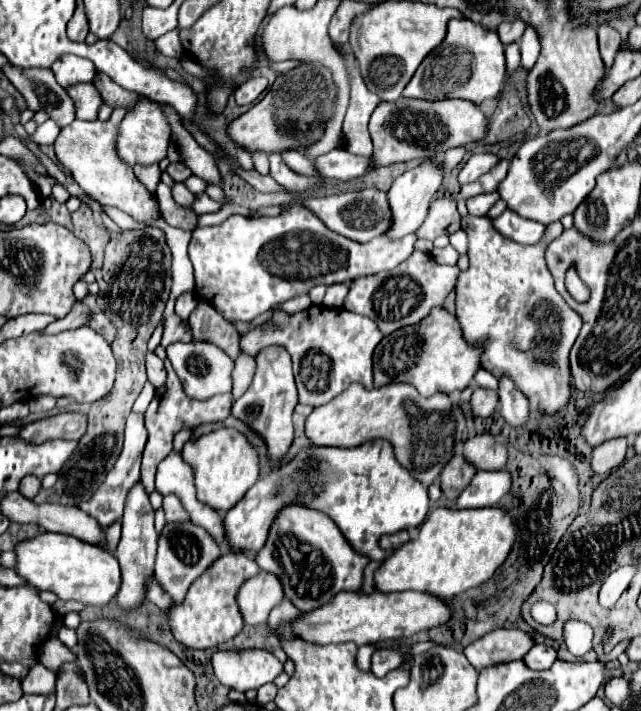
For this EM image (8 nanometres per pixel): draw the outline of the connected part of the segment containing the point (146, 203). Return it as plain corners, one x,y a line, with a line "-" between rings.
113,110
109,120
105,122
81,122
73,120
67,128
61,130
59,138
55,140
55,156
61,166
71,170
73,180
85,190
87,196
93,196
95,202
101,206
115,206
139,222
153,222
159,218
159,202
149,190
135,178
133,168
129,168
123,160
115,160
115,126
123,118
125,112

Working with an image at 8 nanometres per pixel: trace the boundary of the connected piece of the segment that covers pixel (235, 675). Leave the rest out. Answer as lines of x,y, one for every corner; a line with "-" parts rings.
243,650
243,652
215,652
213,668
219,682
231,690
247,692
257,690
267,682
273,682
283,664
265,650

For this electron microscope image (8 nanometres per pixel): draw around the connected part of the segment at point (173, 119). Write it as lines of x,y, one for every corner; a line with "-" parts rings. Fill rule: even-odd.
161,104
161,108
163,108
163,112
167,114
167,118
169,118
171,126
173,126
171,138
173,138
175,144
181,148
185,166
189,166
191,172
197,174
199,178
203,178
205,182
215,184
215,186
221,188
221,174
219,174
219,168
217,168
215,158
209,156
203,148
199,148
199,146
195,144
193,136
191,136
187,130
183,130
183,126
181,126
181,122
179,122
181,116
179,116
179,112
177,112
175,108
171,108
169,104
167,104
167,106

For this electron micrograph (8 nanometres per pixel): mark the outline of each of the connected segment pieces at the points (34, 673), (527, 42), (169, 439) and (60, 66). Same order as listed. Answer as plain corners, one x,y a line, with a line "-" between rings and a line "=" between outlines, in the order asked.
35,664
21,680
21,688
27,694
49,694
55,690
55,672
47,670
43,664
=
527,28
519,40
519,46
521,46
521,66
525,70
531,70
535,66
535,60
539,58
539,38
537,38
537,32
533,28
=
165,360
165,370
167,370
167,382
155,392
155,398
151,400
147,412
145,412
145,428
149,430
149,440
143,452
143,464
141,464
141,482
145,486
147,492
153,492
155,486
155,472
157,472
157,464
173,450
173,436
183,430
183,428
195,428
207,422
219,422
225,420
231,412
231,394
219,394
213,396
209,400
195,400
189,398
183,392
183,386
179,384
179,378
175,374
175,370
171,368
171,362
=
71,54
55,60
51,70
63,88
77,84
77,82
93,82
95,72
97,72
97,68
95,68
95,64
91,64
91,60
71,56

